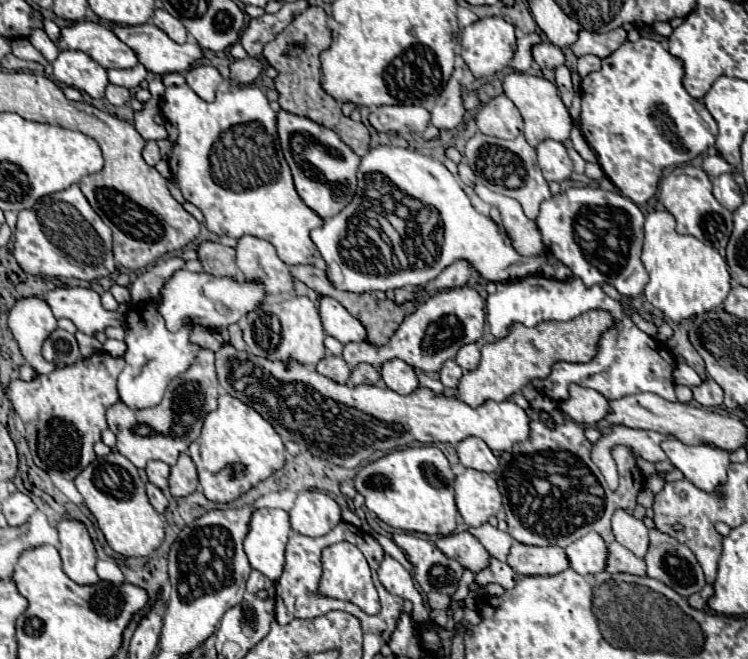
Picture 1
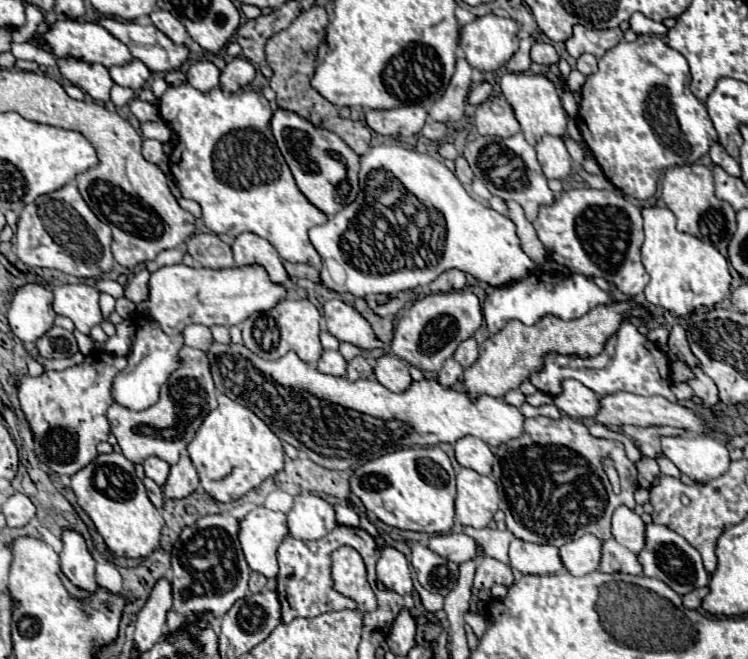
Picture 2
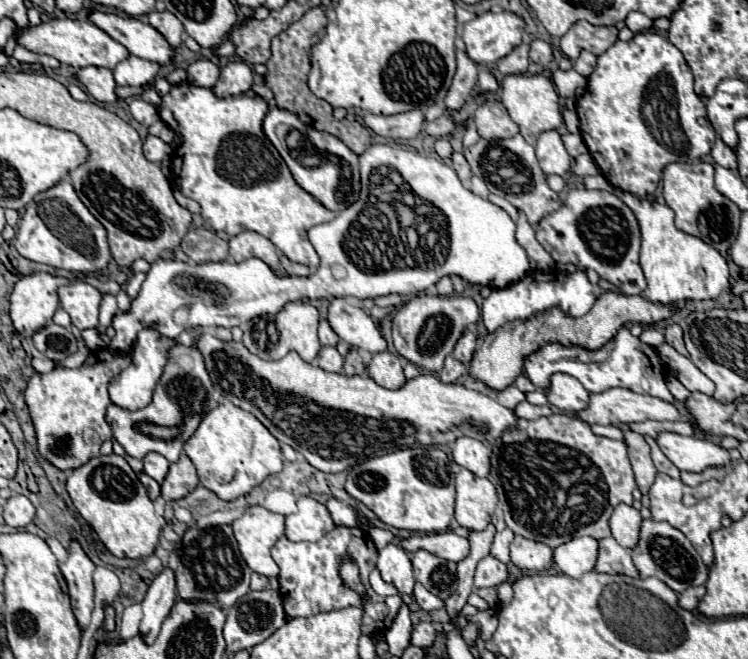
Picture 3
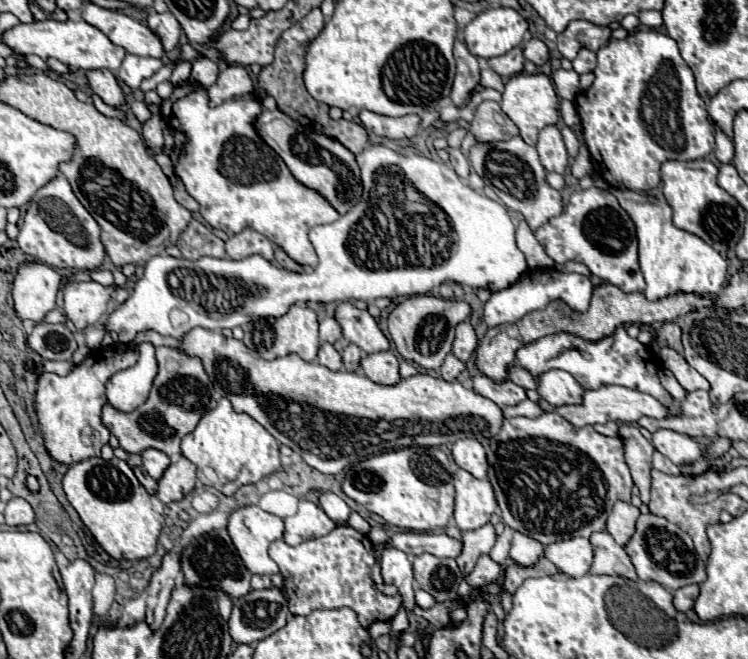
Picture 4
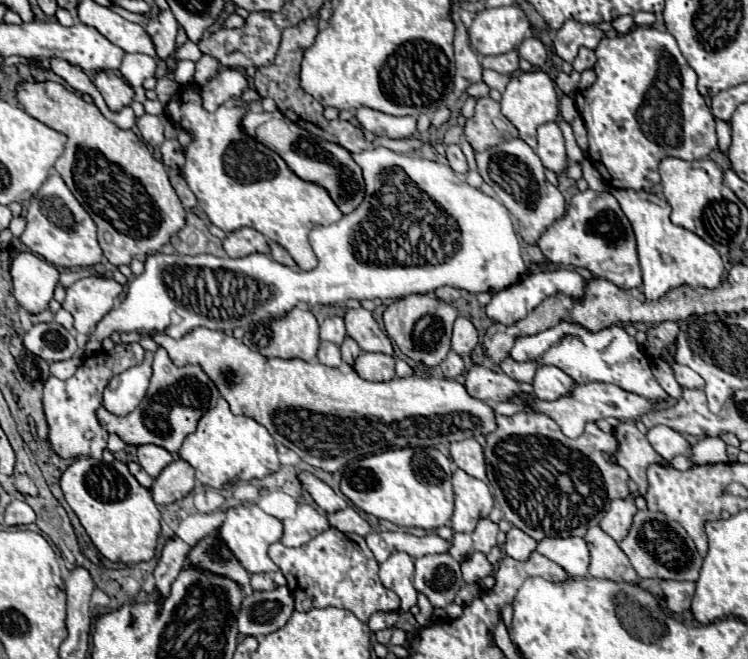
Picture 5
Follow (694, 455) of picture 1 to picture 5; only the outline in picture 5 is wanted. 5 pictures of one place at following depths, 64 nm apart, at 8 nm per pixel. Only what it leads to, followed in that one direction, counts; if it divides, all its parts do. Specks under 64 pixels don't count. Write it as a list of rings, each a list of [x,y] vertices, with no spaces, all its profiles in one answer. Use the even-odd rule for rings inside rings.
[[[654,426],[654,428],[650,428],[648,434],[646,434],[646,438],[650,440],[652,448],[654,448],[662,458],[666,458],[666,460],[674,458],[676,454],[688,456],[688,452],[690,452],[688,440],[686,440],[682,434],[678,434],[676,430],[666,428],[666,426]]]

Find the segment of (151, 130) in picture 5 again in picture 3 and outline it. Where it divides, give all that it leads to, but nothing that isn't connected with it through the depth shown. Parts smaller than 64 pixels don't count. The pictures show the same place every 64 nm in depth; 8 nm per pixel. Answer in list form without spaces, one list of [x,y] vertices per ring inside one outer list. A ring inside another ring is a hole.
[[[148,134],[146,140],[144,140],[144,156],[152,162],[162,162],[166,158],[170,158],[172,154],[172,148],[168,144],[164,144],[158,136],[152,136]]]

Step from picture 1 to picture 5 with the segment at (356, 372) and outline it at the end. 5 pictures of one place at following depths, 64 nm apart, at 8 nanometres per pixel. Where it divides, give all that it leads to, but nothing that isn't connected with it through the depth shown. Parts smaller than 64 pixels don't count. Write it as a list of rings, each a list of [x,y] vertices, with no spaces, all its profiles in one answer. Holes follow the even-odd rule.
[[[350,336],[344,338],[340,350],[342,350],[342,360],[344,360],[346,364],[350,364],[350,366],[352,366],[352,362],[354,362],[354,358],[362,352],[362,348],[360,348],[360,346],[350,338]]]

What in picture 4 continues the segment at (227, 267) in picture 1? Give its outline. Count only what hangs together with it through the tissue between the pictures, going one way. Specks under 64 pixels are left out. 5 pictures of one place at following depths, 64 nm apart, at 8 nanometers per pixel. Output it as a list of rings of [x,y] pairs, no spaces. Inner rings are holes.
[[[196,218],[190,220],[188,228],[182,232],[182,236],[176,240],[178,250],[184,258],[196,260],[200,256],[214,256],[214,258],[226,258],[224,242],[212,234],[210,228],[206,228]]]

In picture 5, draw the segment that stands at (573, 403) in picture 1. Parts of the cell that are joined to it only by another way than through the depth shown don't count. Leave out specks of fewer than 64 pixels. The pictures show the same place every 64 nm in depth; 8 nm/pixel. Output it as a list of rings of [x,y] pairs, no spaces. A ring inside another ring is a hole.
[[[538,366],[534,380],[532,380],[534,394],[542,400],[556,400],[568,394],[572,384],[574,380],[568,374],[564,374],[560,368],[554,368],[554,366]]]

